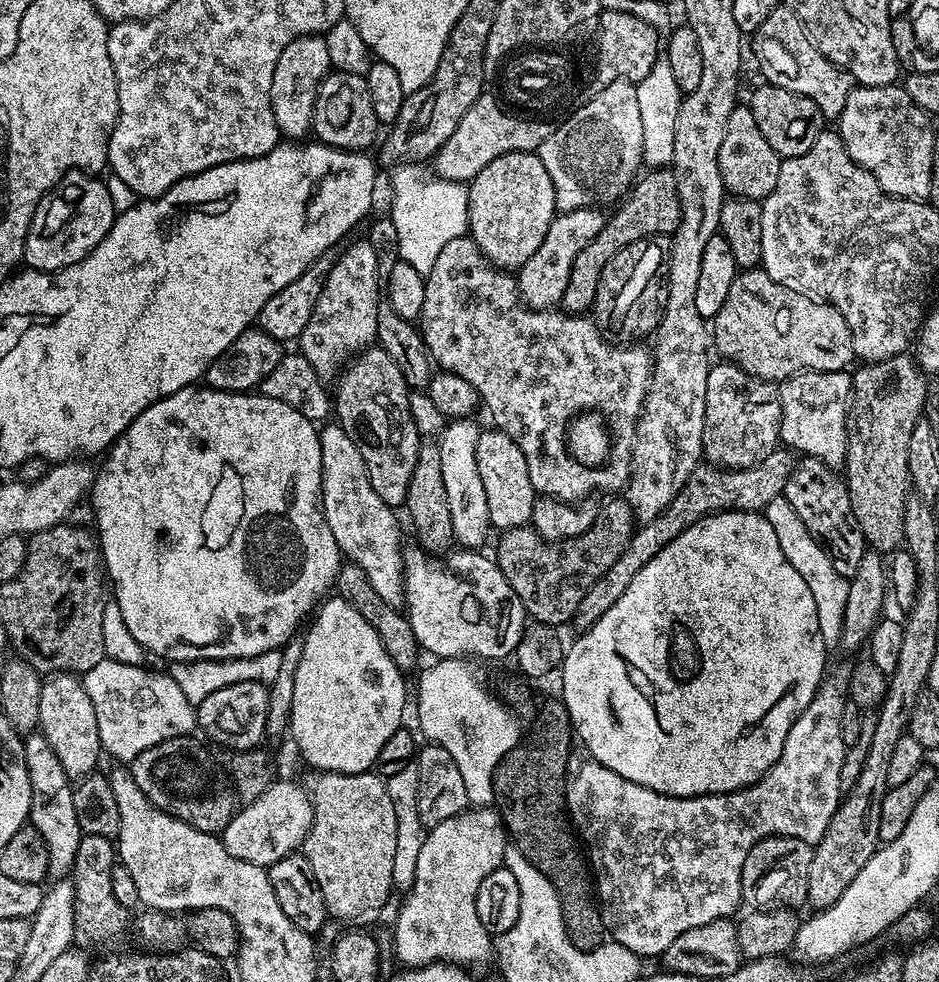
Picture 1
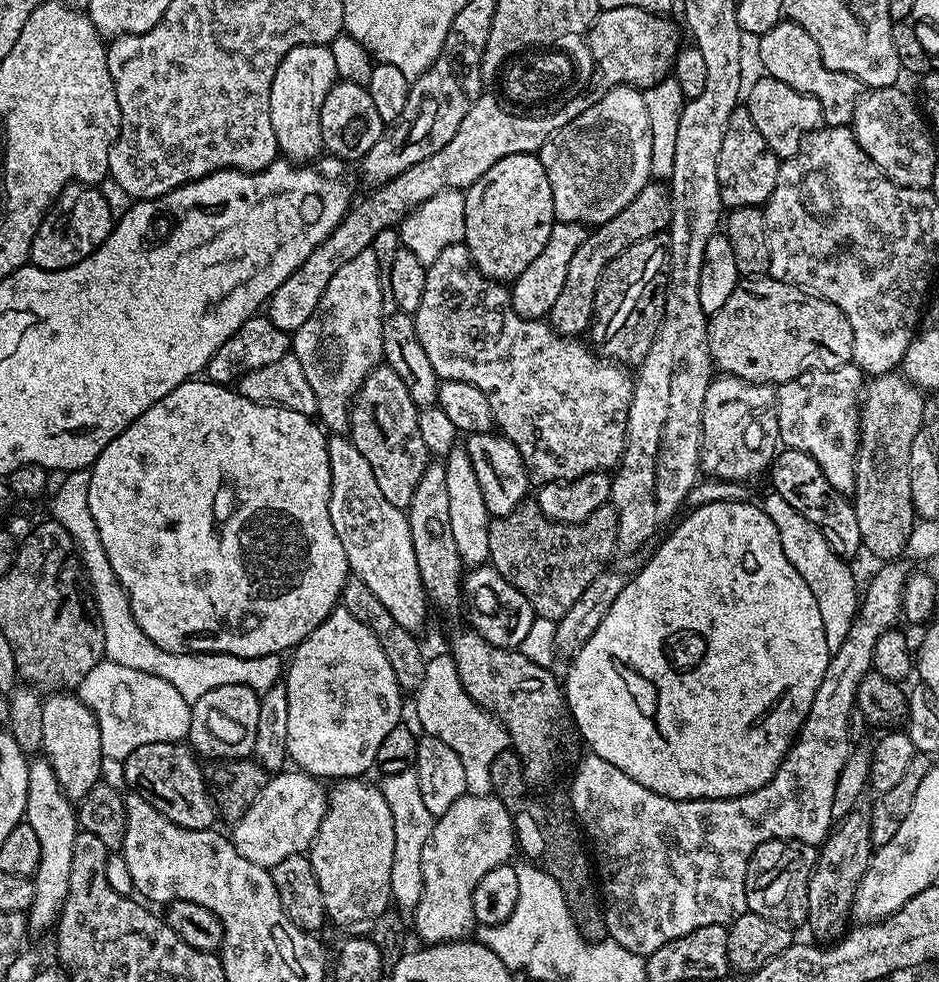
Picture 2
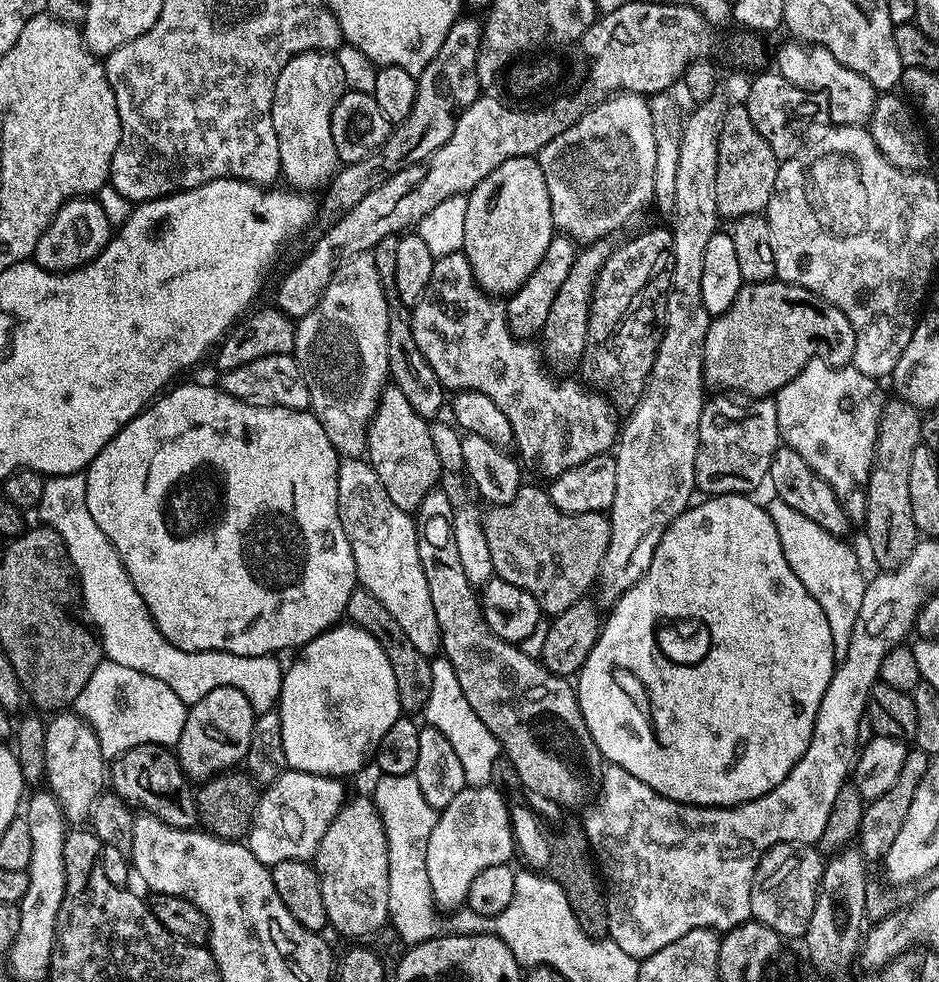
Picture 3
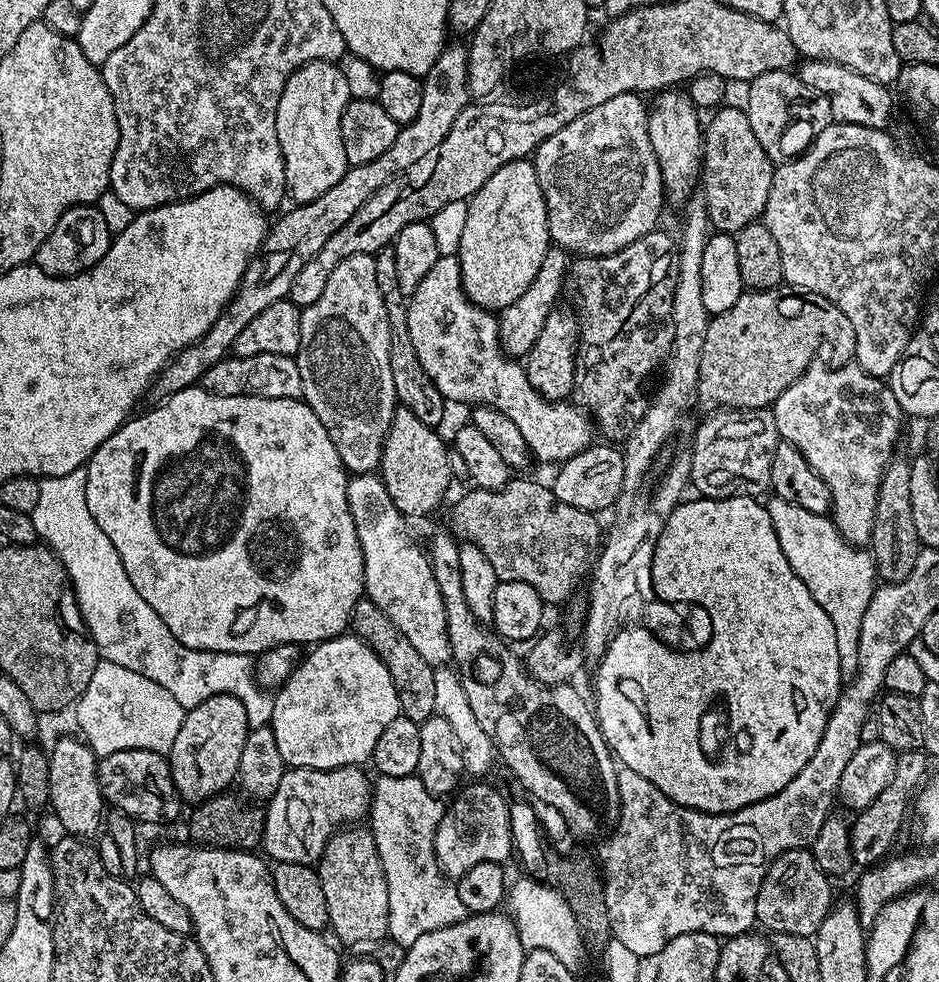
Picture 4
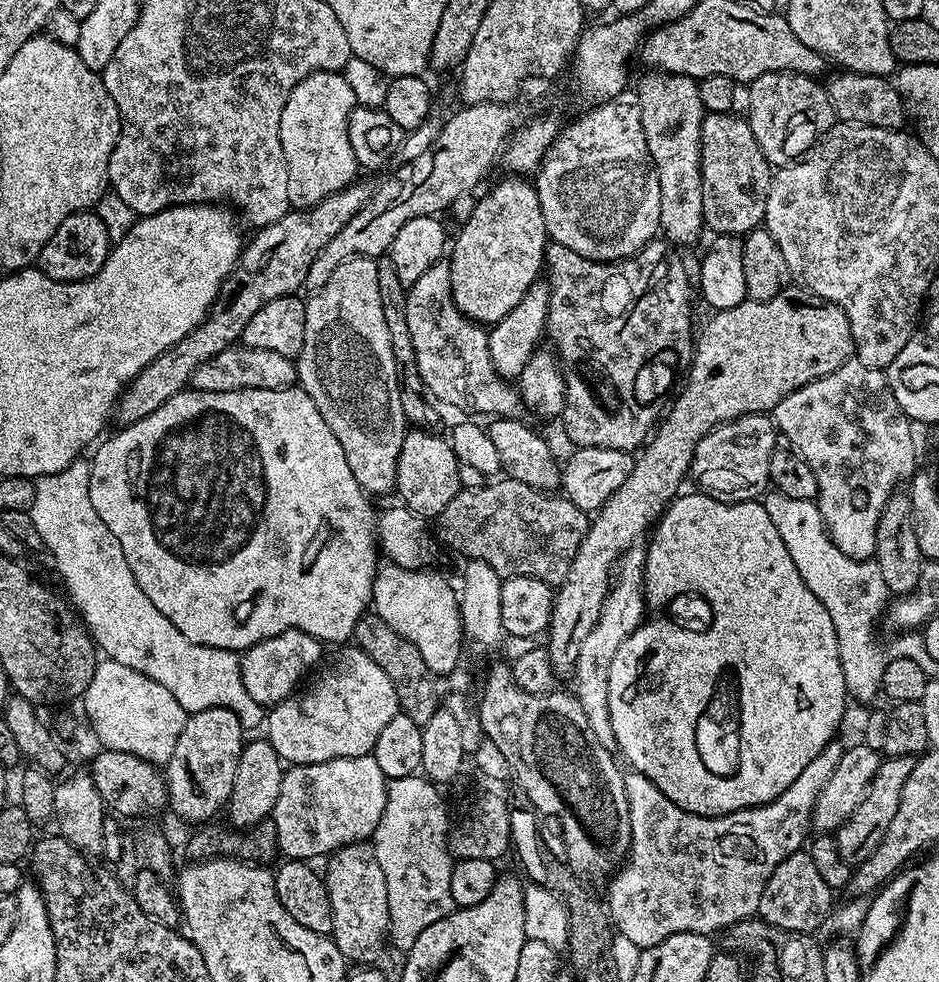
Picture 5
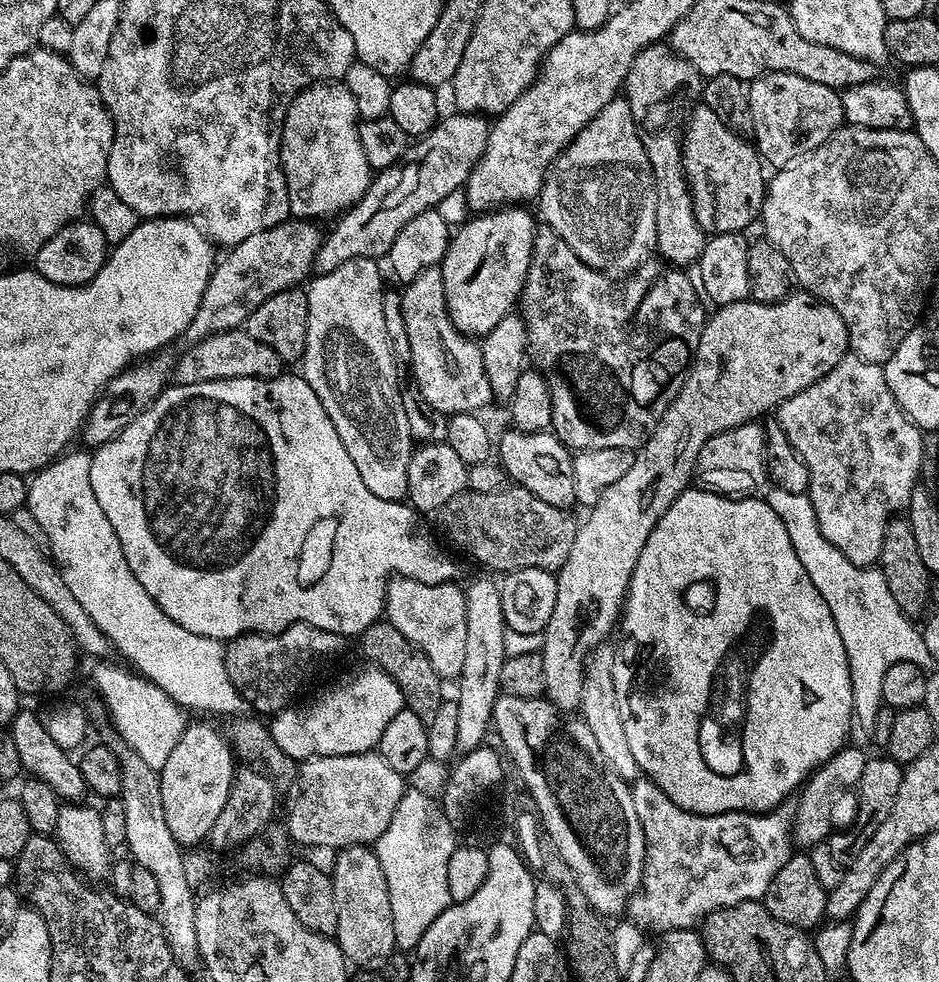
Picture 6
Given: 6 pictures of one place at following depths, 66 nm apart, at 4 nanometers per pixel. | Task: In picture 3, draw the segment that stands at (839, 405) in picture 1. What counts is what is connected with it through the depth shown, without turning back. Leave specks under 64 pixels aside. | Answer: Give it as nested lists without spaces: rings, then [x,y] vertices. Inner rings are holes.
[[[815,359],[774,393],[781,441],[828,483],[852,522],[863,521],[866,514],[866,490],[872,462],[876,459],[876,439],[886,403],[886,395],[876,384],[879,384],[877,377],[862,374],[862,370],[851,366],[834,368],[825,360]]]

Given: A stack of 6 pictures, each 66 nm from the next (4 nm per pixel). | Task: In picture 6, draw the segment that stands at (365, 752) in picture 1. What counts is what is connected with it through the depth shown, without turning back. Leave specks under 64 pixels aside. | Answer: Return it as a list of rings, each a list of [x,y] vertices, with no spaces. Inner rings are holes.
[[[365,667],[365,672],[356,672],[349,680],[328,688],[317,700],[304,704],[301,708],[289,706],[275,713],[270,720],[270,731],[274,742],[291,760],[303,762],[313,760],[315,756],[345,756],[359,752],[373,751],[382,738],[382,730],[390,723],[390,718],[403,710],[402,690],[379,668]]]

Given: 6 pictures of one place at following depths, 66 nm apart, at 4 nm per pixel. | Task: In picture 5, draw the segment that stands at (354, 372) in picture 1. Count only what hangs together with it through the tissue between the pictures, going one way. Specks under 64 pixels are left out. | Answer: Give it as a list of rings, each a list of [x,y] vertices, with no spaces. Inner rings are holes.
[[[432,430],[405,431],[402,442],[402,454],[398,454],[396,467],[395,491],[400,492],[403,507],[409,508],[421,518],[439,517],[442,510],[446,510],[446,502],[460,492],[459,482],[460,461],[457,460],[451,443],[444,440]]]

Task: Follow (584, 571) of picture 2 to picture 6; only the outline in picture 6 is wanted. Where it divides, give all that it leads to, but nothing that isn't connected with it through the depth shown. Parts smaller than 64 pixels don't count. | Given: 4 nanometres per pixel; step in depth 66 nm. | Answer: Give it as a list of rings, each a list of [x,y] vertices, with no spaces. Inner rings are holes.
[[[503,486],[492,493],[465,490],[438,510],[445,534],[482,567],[493,568],[499,574],[531,568],[559,572],[574,547],[578,520],[572,514],[542,502],[542,498],[534,498],[530,490],[519,486]]]

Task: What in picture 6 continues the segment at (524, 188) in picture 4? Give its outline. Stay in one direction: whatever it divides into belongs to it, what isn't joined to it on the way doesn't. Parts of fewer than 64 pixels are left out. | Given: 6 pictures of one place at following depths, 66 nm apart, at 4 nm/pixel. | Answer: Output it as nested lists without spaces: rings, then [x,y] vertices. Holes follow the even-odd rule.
[[[509,206],[498,208],[495,212],[473,215],[473,220],[466,221],[461,226],[460,233],[457,231],[451,237],[444,259],[438,265],[446,290],[446,306],[450,318],[458,331],[469,338],[484,337],[517,307],[520,291],[524,289],[528,267],[532,262],[538,227],[537,217],[532,217],[526,209],[524,206]]]

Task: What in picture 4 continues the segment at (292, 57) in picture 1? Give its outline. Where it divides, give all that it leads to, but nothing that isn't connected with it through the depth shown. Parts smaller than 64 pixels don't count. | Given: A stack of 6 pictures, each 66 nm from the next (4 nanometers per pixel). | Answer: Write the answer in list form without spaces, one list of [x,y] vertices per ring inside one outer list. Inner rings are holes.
[[[315,60],[290,74],[282,98],[278,98],[276,125],[286,170],[287,195],[291,199],[293,196],[296,204],[322,198],[330,186],[336,185],[347,174],[350,165],[342,146],[342,114],[351,99],[350,87],[339,63]]]

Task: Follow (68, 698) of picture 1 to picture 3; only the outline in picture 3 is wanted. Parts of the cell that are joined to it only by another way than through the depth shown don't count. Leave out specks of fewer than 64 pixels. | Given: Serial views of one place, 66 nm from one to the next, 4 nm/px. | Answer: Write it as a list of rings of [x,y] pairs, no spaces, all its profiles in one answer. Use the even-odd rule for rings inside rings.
[[[72,710],[57,711],[47,721],[44,733],[46,734],[44,780],[47,791],[52,792],[58,806],[62,806],[62,814],[69,825],[83,825],[90,814],[92,803],[106,784],[106,757],[102,754],[102,746],[98,746],[96,732],[91,726]]]

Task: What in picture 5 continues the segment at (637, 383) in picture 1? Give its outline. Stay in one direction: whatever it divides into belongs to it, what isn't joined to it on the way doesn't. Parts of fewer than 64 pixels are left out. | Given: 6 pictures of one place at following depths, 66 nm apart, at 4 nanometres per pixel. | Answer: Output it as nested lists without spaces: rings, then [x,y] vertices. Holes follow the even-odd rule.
[[[439,259],[408,288],[406,326],[410,326],[410,342],[414,342],[418,374],[429,396],[441,405],[449,404],[464,412],[460,414],[485,412],[488,418],[521,415],[519,391],[494,370],[488,332],[469,316],[462,315],[454,302],[447,259]]]

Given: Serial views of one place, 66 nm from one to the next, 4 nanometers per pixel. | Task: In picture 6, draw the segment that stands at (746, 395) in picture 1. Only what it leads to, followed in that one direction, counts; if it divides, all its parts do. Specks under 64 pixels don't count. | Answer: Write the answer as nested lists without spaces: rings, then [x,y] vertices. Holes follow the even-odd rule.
[[[751,422],[726,430],[706,442],[698,454],[695,479],[707,491],[718,492],[721,496],[744,498],[759,493],[756,491],[765,487],[767,463],[768,441],[764,438],[764,429],[759,423]]]

